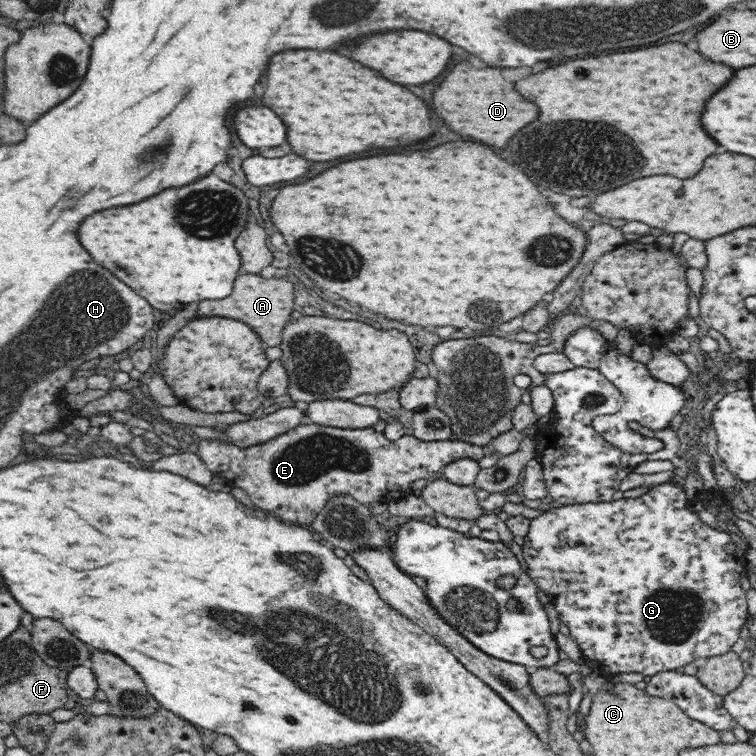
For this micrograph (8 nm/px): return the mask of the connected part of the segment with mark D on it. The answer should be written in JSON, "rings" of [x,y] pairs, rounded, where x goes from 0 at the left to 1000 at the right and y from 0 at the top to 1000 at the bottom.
{"rings":[[[608,82],[587,98],[571,122],[571,146],[595,172],[661,196],[667,196],[688,169],[712,156],[712,143],[690,130],[680,114],[661,101],[659,90],[627,90],[622,82]]]}

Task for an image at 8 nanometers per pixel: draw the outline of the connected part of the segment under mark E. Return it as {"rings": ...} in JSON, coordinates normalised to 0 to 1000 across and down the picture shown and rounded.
{"rings":[[[413,558],[369,575],[325,593],[291,582],[266,582],[257,598],[283,628],[324,648],[339,672],[397,694],[409,694],[439,656],[459,653],[481,668],[512,665],[544,653],[548,635],[571,635],[595,611],[610,606],[634,611],[646,598],[646,593],[603,581],[562,585],[534,575],[520,585],[492,565],[451,567]]]}

